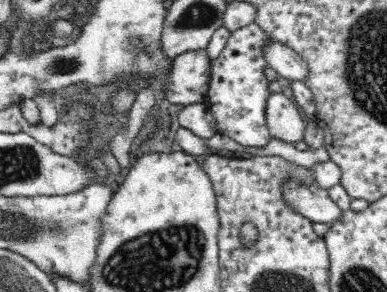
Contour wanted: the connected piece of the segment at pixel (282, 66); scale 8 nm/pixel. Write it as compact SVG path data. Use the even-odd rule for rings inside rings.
M271 40L265 46L263 58L267 60L267 66L289 81L305 83L305 79L309 77L307 62L303 61L301 55L279 41Z

